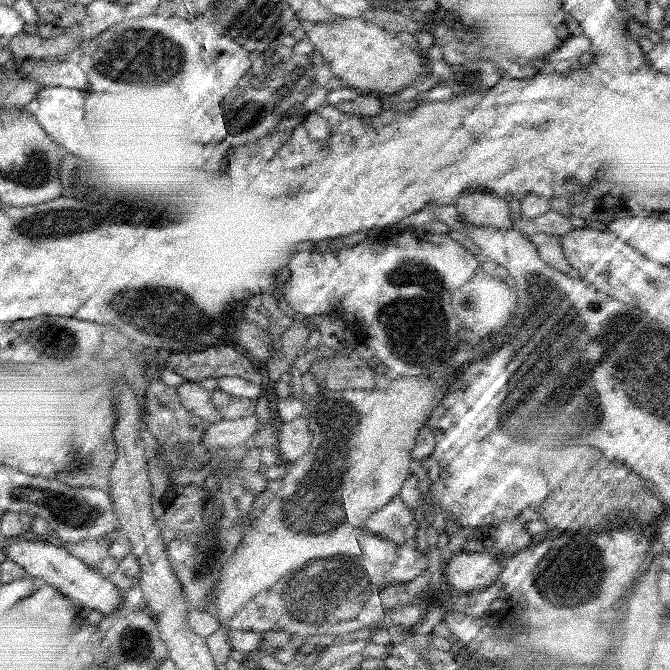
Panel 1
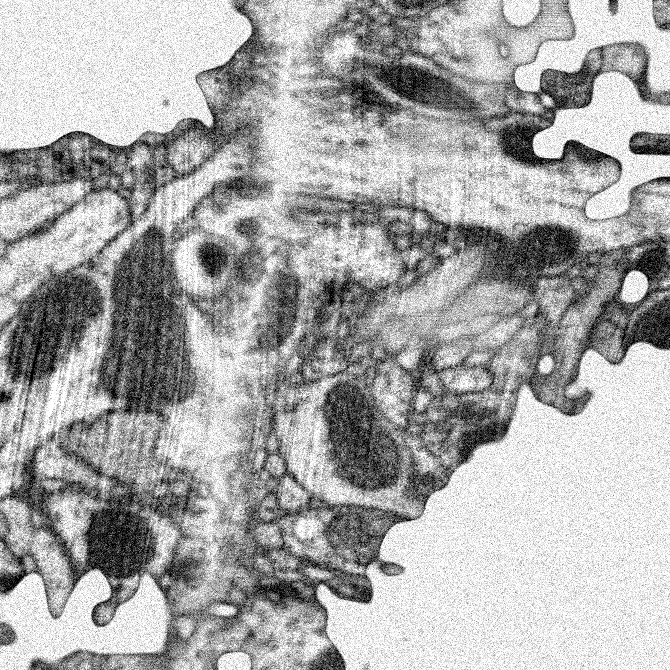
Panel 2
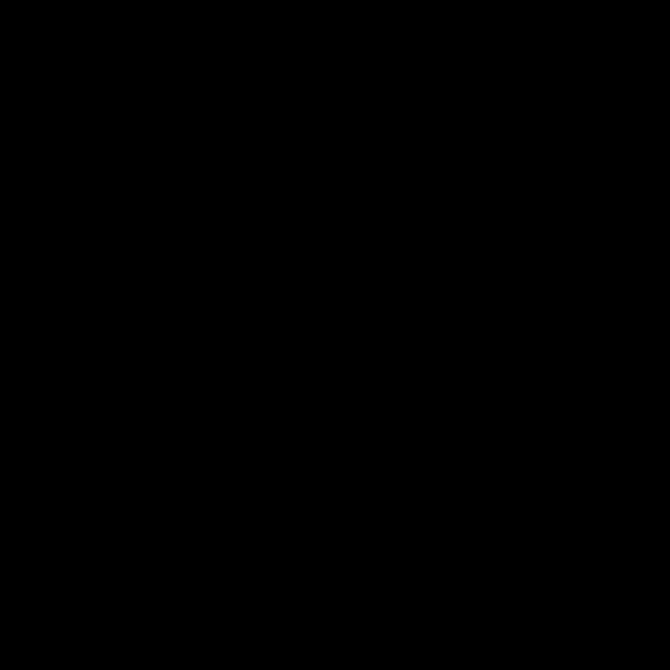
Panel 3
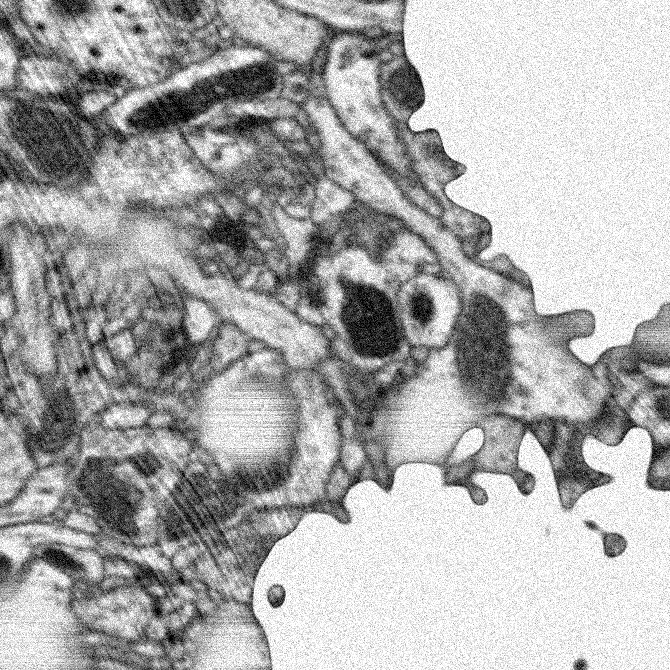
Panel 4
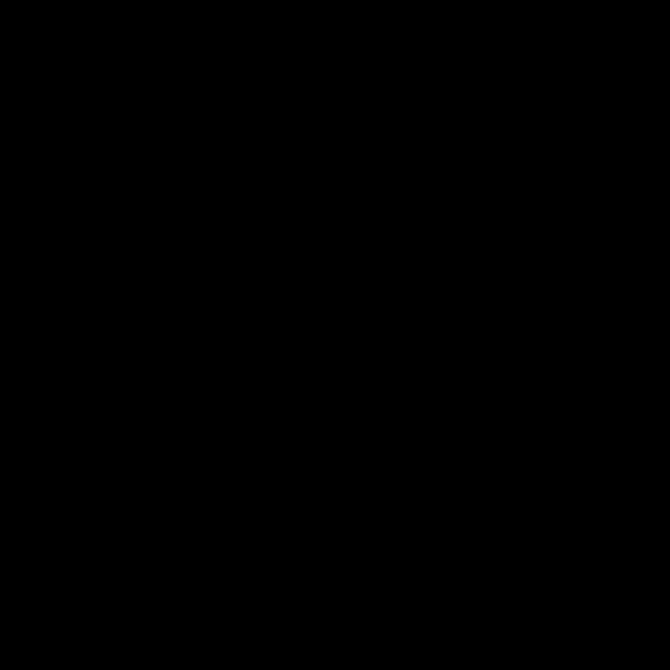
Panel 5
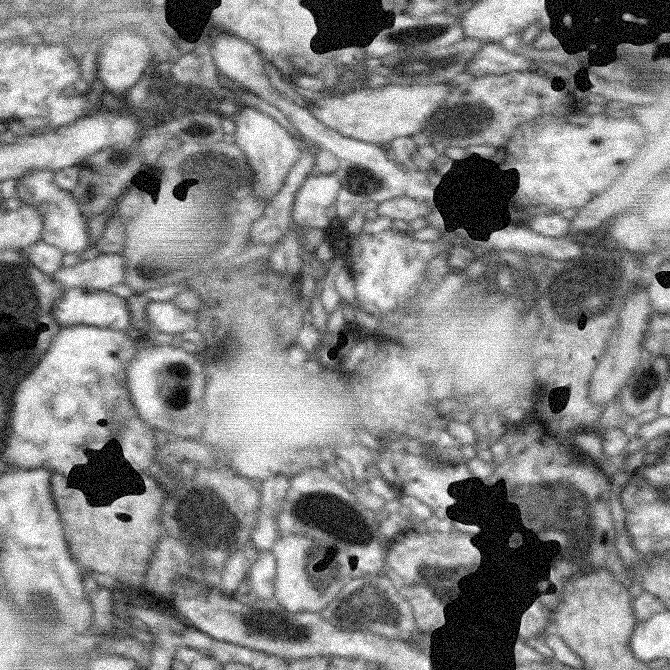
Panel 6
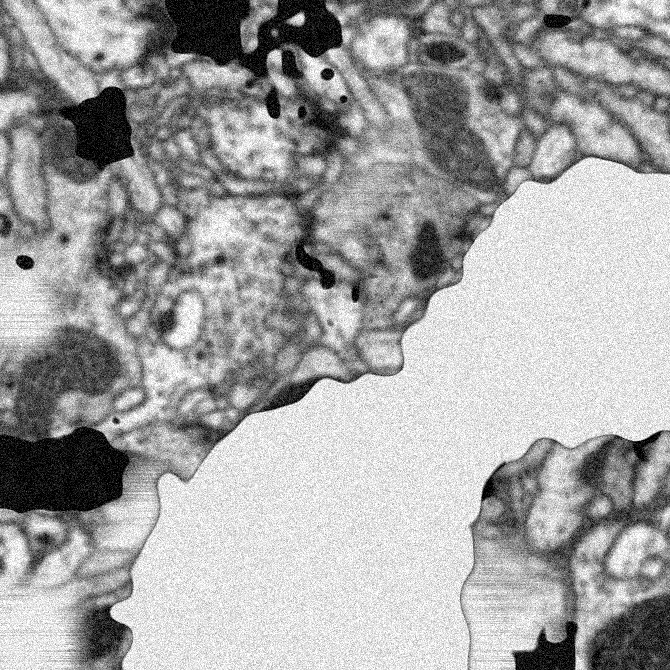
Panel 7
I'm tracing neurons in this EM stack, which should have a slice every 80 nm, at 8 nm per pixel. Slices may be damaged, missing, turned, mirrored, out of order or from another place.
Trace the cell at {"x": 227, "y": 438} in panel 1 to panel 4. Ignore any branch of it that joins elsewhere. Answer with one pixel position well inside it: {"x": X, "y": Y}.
{"x": 128, "y": 414}

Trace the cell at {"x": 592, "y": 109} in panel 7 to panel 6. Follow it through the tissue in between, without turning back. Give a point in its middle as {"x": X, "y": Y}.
{"x": 9, "y": 230}

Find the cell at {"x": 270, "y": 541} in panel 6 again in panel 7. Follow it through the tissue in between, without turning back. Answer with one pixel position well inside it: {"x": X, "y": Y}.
{"x": 341, "y": 311}

